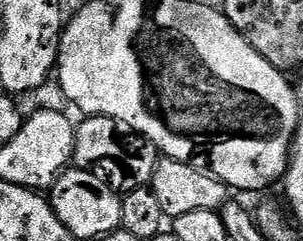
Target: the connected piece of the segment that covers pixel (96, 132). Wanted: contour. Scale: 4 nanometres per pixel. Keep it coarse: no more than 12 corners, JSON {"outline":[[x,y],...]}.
{"outline":[[114,118],[78,121],[72,165],[122,196],[152,183],[159,151]]}

